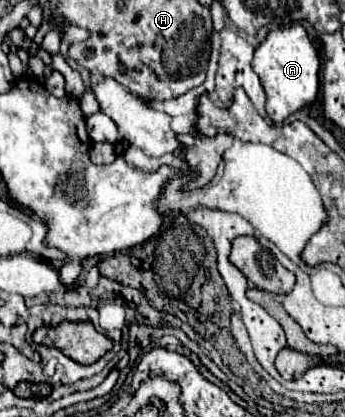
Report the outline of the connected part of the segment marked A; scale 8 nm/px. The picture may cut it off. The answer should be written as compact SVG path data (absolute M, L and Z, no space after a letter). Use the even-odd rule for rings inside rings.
M300 24L272 30L268 38L256 48L252 68L260 76L264 92L268 96L266 112L274 122L286 120L290 114L294 114L302 106L312 104L318 96L320 58L306 30Z

